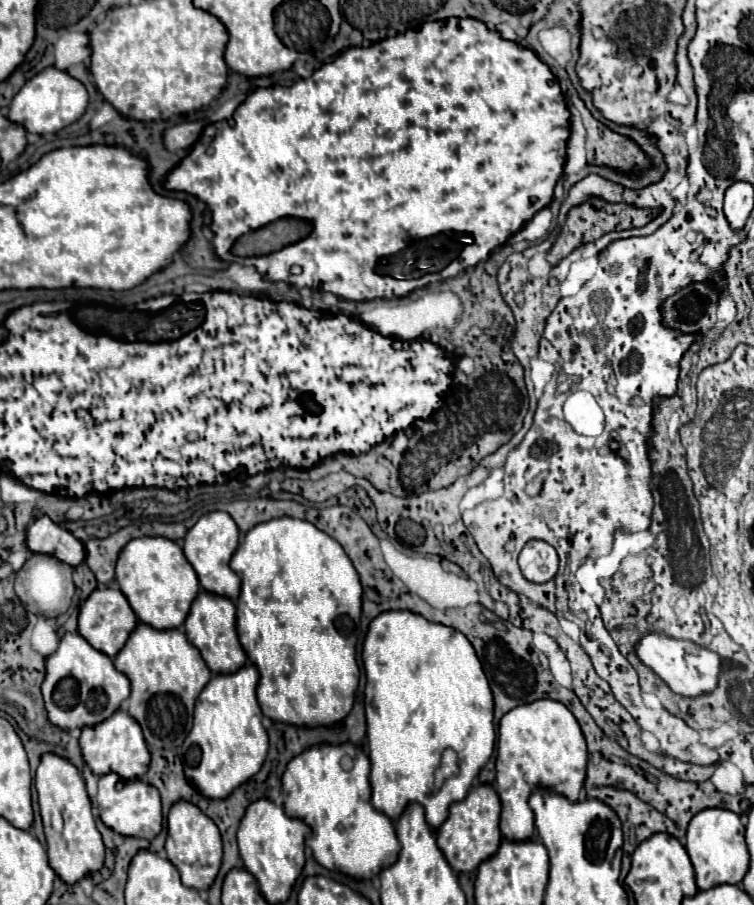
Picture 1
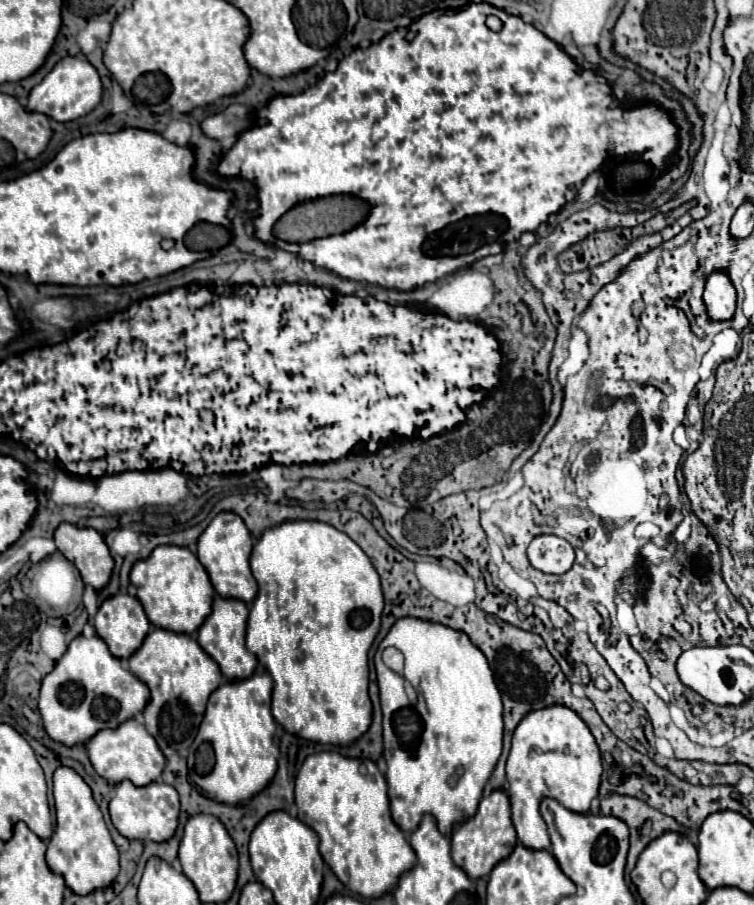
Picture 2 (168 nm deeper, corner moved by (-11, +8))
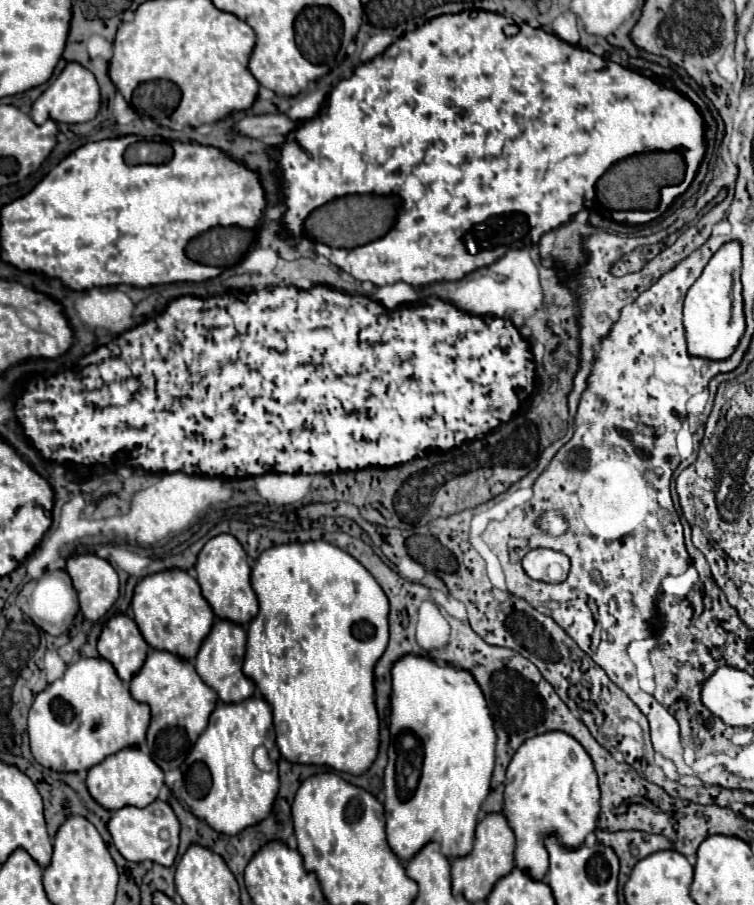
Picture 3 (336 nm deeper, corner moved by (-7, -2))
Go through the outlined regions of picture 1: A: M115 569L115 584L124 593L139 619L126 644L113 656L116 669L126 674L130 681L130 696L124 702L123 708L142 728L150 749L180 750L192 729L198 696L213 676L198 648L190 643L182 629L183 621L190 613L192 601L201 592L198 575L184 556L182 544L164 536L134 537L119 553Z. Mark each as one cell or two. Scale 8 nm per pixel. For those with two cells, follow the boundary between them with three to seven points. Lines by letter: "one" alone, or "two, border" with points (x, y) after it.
A: two, border (139, 621), (149, 623), (157, 628), (181, 628)

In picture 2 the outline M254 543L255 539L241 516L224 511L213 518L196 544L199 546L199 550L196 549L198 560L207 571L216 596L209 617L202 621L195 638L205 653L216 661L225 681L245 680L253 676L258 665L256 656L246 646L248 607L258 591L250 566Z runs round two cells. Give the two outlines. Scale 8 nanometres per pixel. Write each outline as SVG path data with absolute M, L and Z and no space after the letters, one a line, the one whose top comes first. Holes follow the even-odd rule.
M224 511L218 516L216 515L199 536L196 544L196 547L199 546L199 550L196 549L198 560L207 571L216 595L233 597L235 600L241 600L245 605L251 605L258 591L258 584L251 573L250 566L250 556L254 543L255 539L249 533L241 516L237 516L233 512Z
M216 595L209 617L202 621L198 633L195 634L201 648L218 664L225 681L245 680L246 677L253 676L258 665L256 656L246 646L248 607L241 600Z

